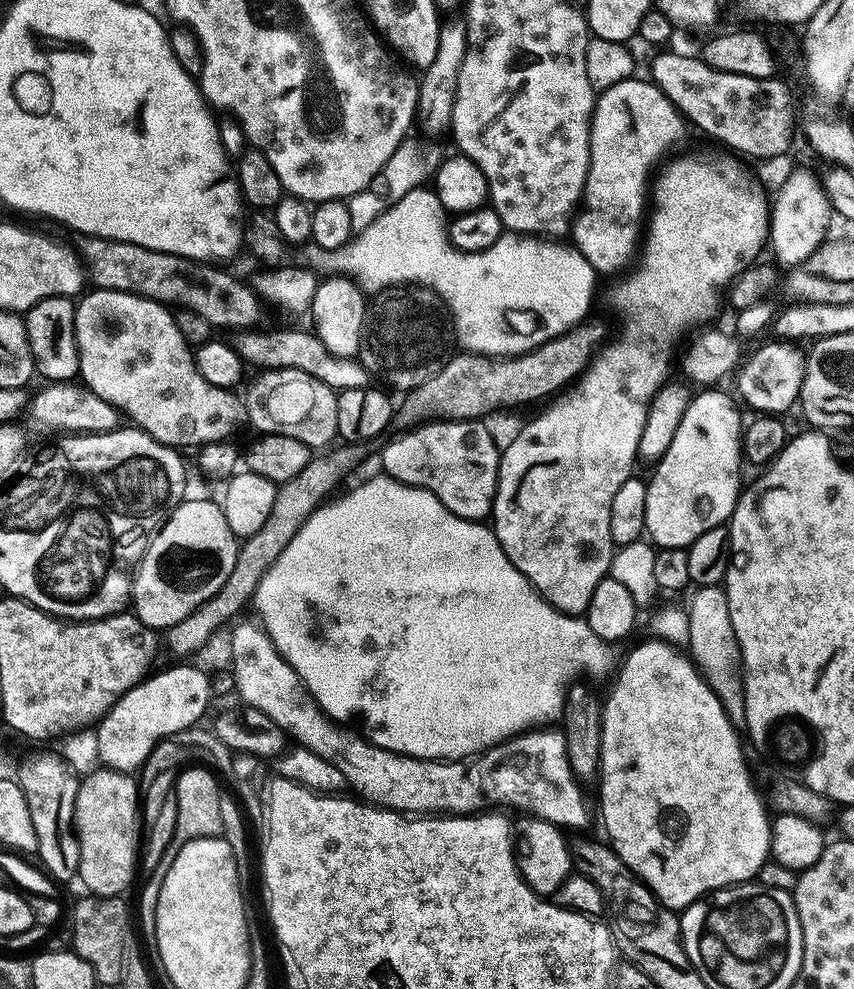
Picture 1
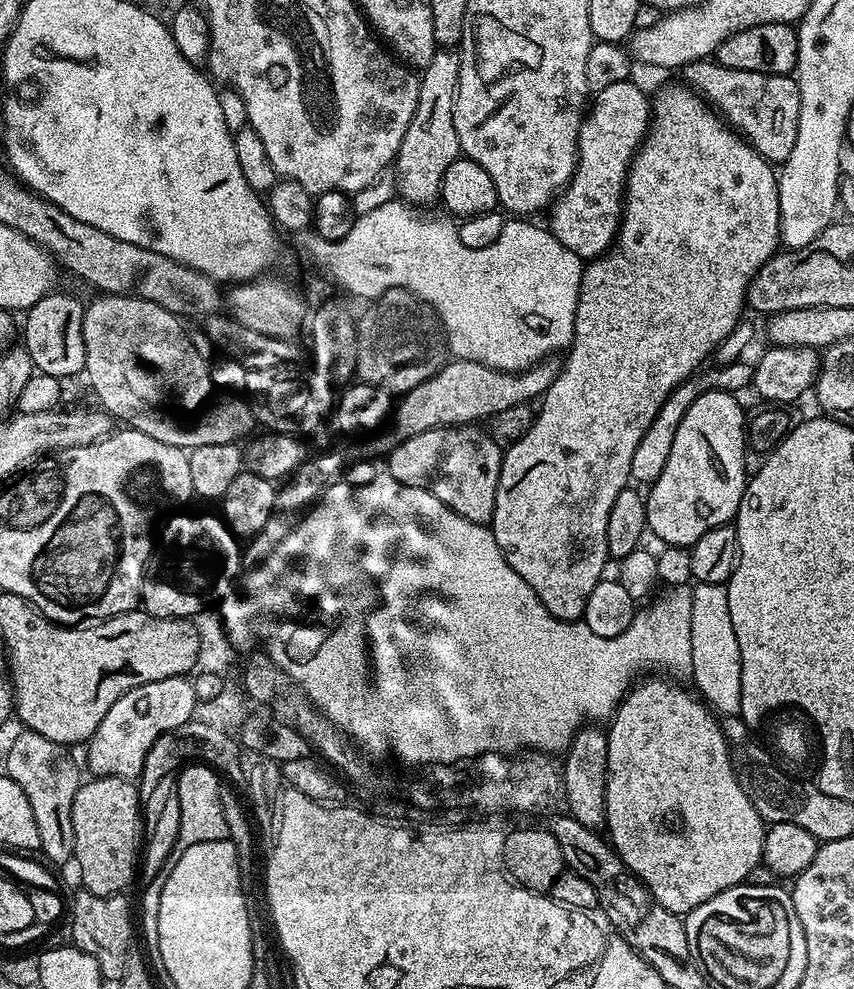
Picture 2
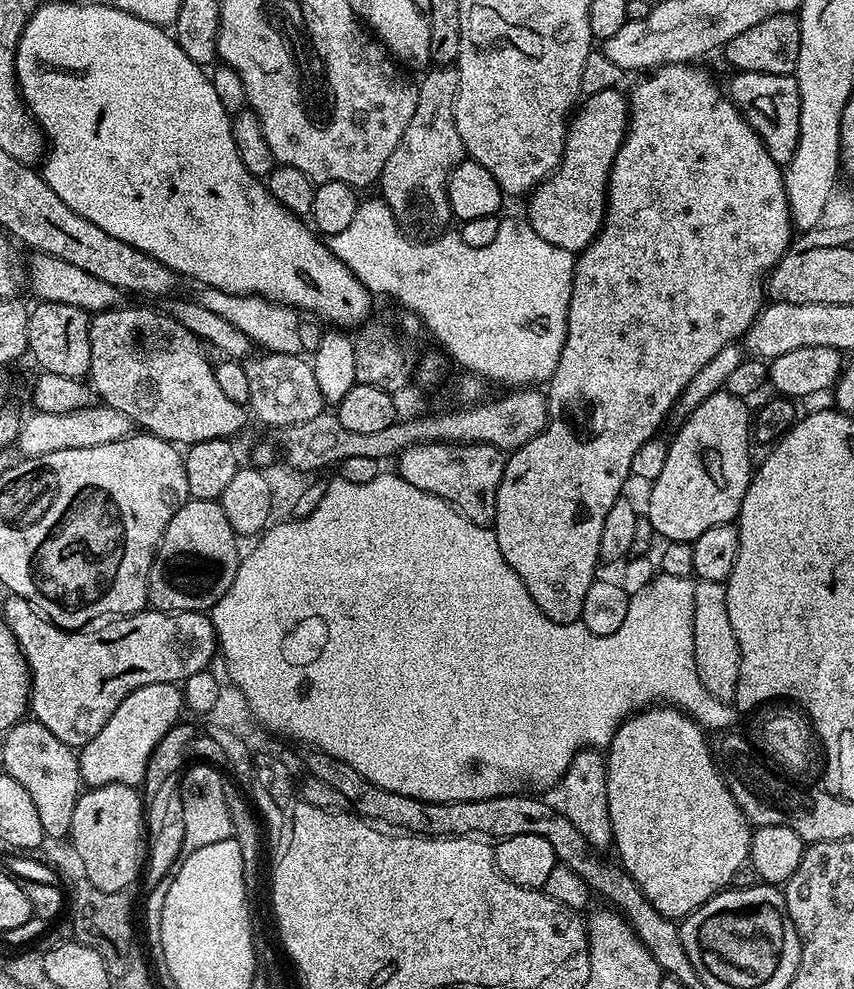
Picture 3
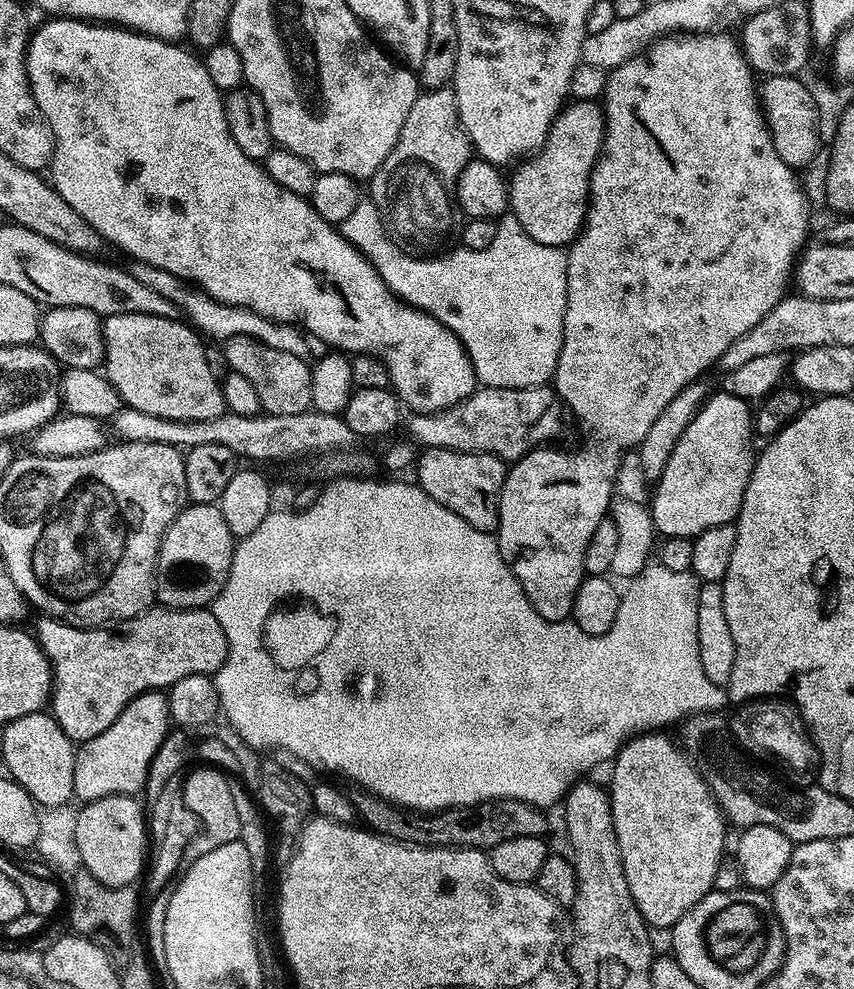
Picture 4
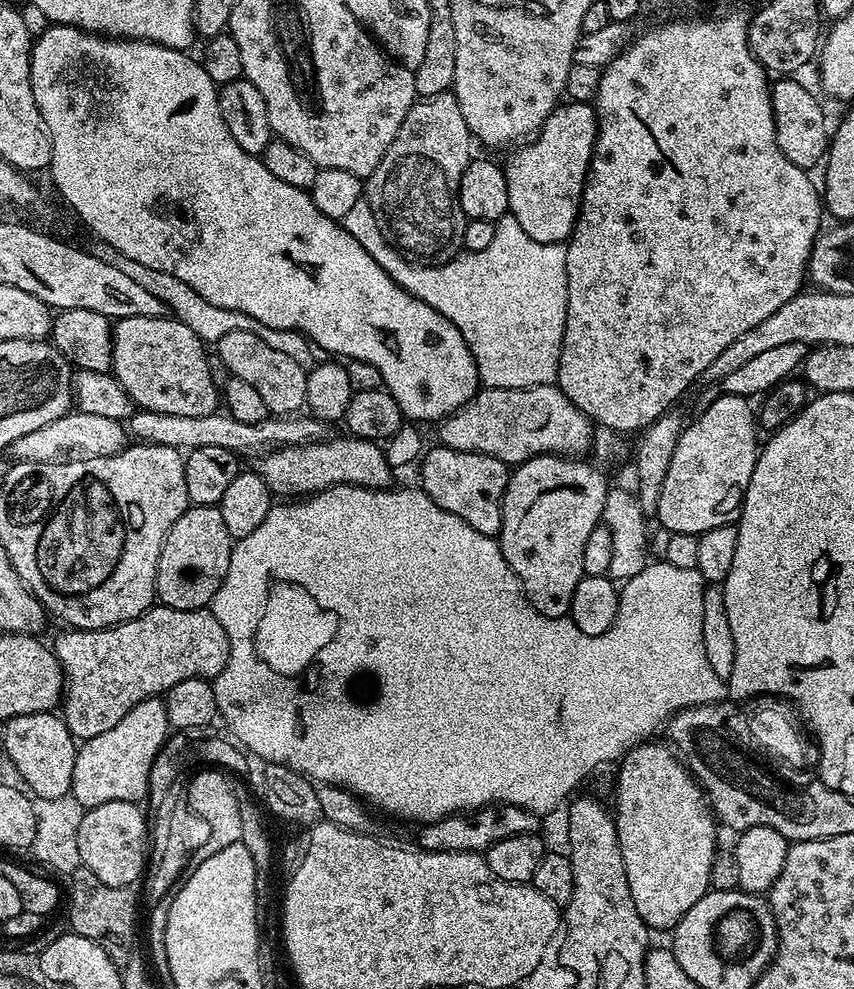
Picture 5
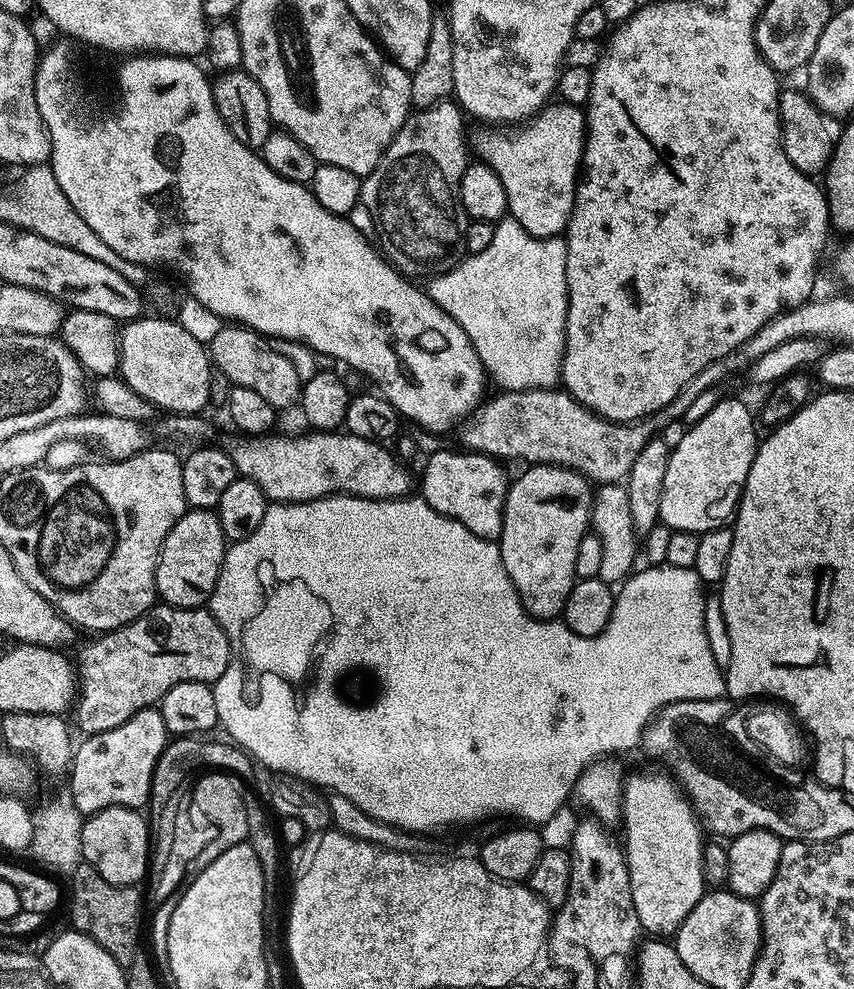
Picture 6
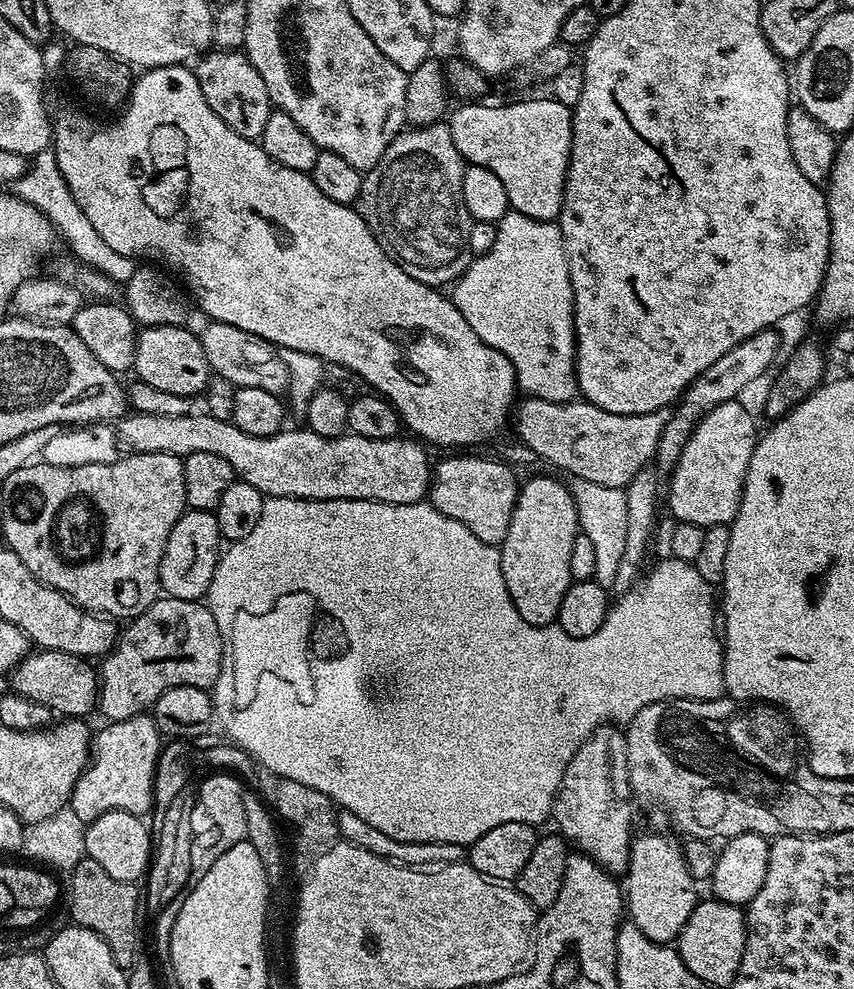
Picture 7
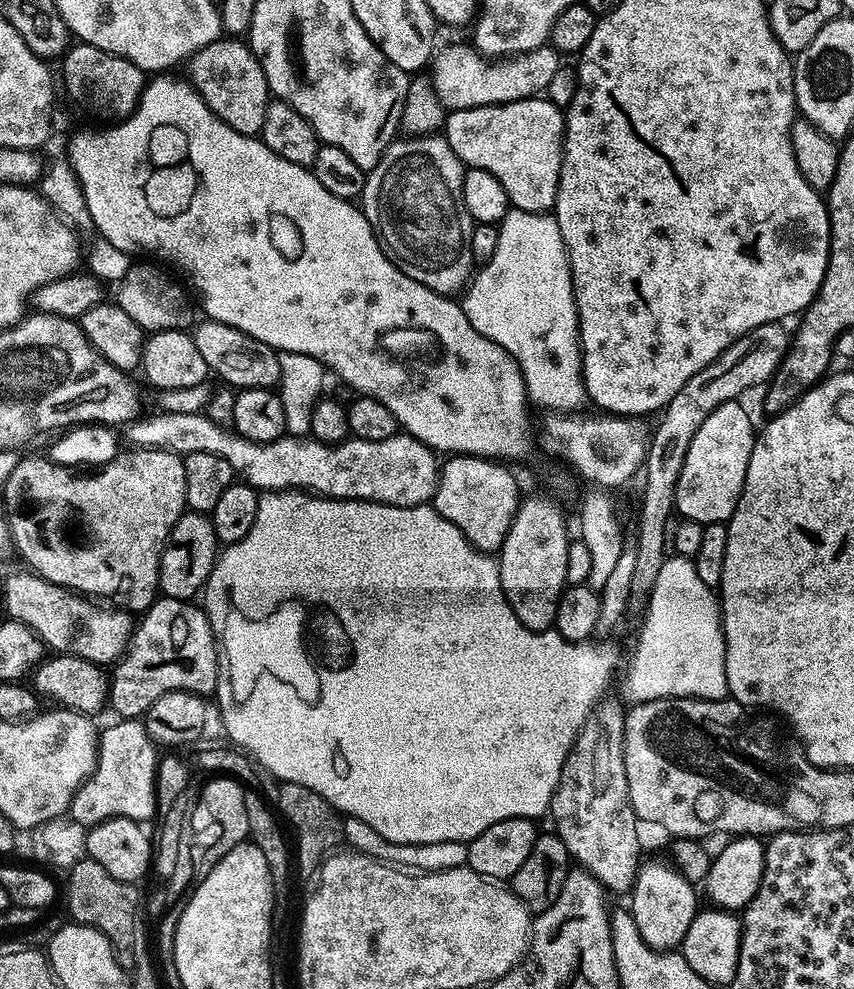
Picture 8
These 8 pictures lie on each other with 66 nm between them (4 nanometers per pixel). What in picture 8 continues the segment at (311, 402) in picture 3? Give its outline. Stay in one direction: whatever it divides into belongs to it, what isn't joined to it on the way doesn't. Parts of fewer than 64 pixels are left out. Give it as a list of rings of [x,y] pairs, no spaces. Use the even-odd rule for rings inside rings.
[[[207,318],[201,319],[195,325],[194,335],[198,350],[202,350],[202,359],[206,362],[209,373],[213,377],[221,376],[228,383],[225,385],[236,390],[246,388],[275,389],[279,385],[278,352],[266,342],[258,342],[258,338],[250,338],[250,334],[246,334],[234,326],[226,326],[226,322]]]

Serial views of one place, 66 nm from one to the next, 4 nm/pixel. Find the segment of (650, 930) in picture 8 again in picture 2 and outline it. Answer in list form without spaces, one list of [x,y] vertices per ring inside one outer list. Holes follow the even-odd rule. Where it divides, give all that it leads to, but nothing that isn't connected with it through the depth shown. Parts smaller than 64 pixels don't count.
[[[641,679],[624,697],[624,700],[610,717],[610,723],[606,728],[608,734],[608,781],[606,782],[604,818],[612,847],[616,849],[624,865],[634,873],[636,879],[647,888],[650,895],[659,904],[666,906],[666,910],[677,914],[687,914],[695,910],[702,902],[717,896],[722,890],[733,888],[735,884],[742,884],[747,881],[750,870],[754,870],[754,866],[761,863],[764,855],[766,824],[760,819],[758,810],[754,810],[750,798],[746,798],[746,794],[736,777],[736,772],[732,769],[730,741],[724,734],[721,721],[717,719],[712,709],[704,703],[699,695],[693,694],[691,691],[689,691],[690,693],[683,692],[682,689],[675,688],[672,685],[675,683],[671,679],[663,679]]]

